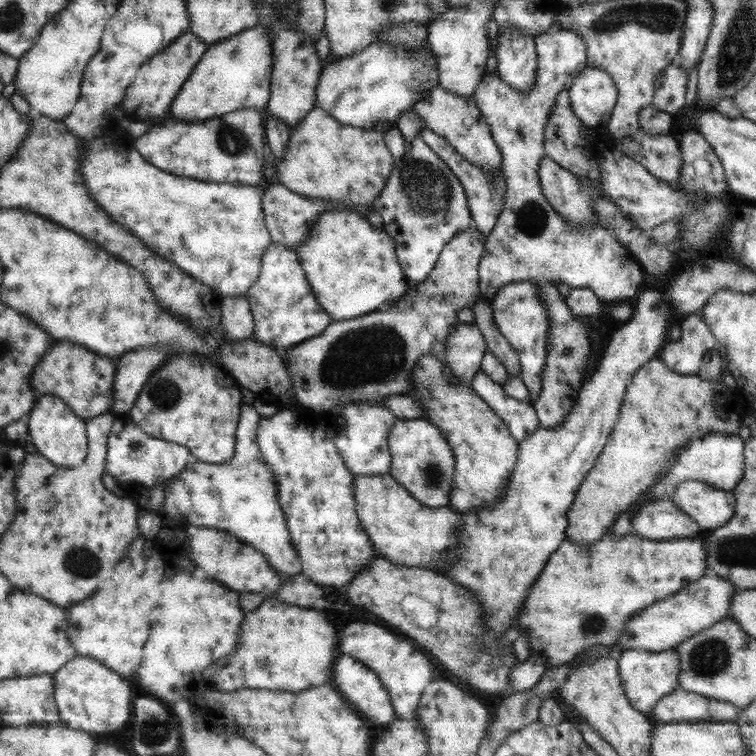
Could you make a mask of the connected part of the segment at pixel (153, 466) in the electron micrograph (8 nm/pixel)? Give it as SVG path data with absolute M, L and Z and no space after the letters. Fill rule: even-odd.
M117 415L113 420L107 438L105 472L121 483L140 484L144 487L164 483L180 474L184 467L194 460L196 458L192 456L187 446L169 440L152 438L149 434L142 432L142 429L134 424L129 415ZM142 444L146 446L146 454L140 460L130 458L130 448L138 448Z

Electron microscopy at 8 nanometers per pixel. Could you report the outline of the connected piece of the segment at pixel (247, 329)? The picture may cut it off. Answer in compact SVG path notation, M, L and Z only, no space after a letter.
M244 296L224 297L221 300L223 340L239 341L254 338L254 323L250 305Z

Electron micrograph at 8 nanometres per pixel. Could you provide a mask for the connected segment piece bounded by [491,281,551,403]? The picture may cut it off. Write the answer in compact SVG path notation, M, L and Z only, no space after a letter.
M531 281L516 282L503 286L491 300L493 319L501 335L517 352L521 364L521 376L529 390L528 401L534 402L541 391L541 372L547 357L547 338L551 330L551 320L545 304L538 300L536 288Z

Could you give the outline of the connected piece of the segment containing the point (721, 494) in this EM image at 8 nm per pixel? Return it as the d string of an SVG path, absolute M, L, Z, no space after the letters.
M696 480L677 484L670 500L695 520L702 531L724 526L735 509L732 491L720 490Z

